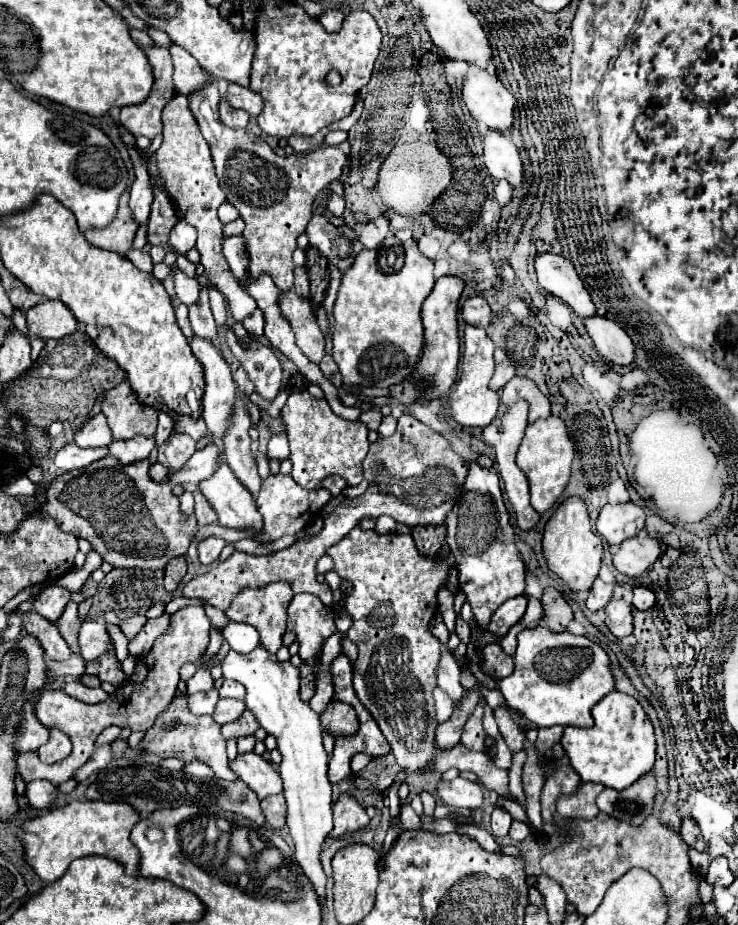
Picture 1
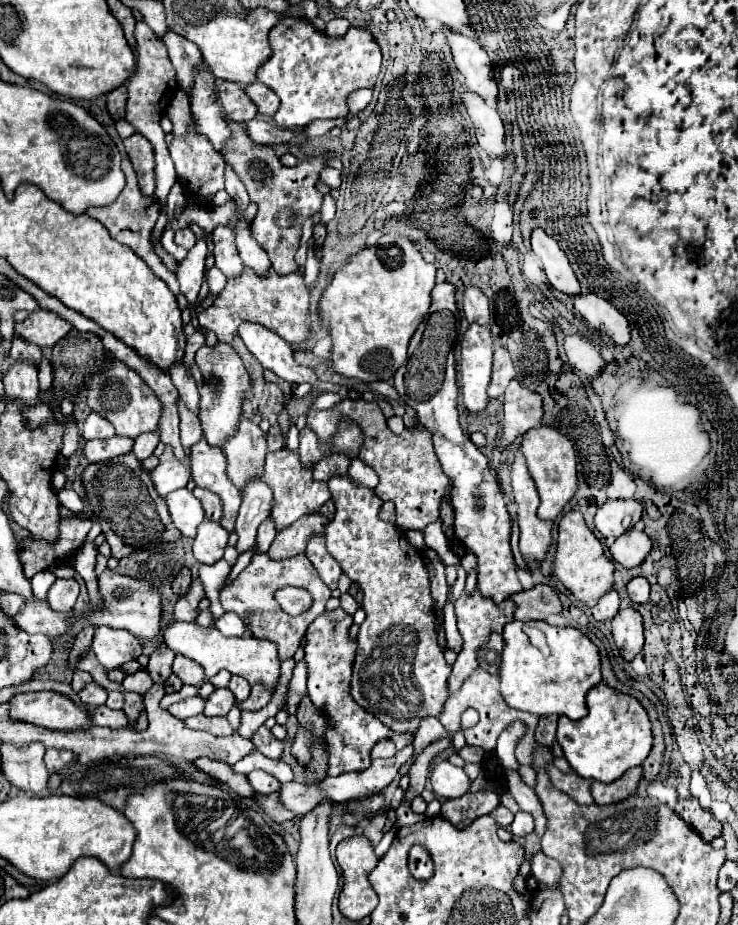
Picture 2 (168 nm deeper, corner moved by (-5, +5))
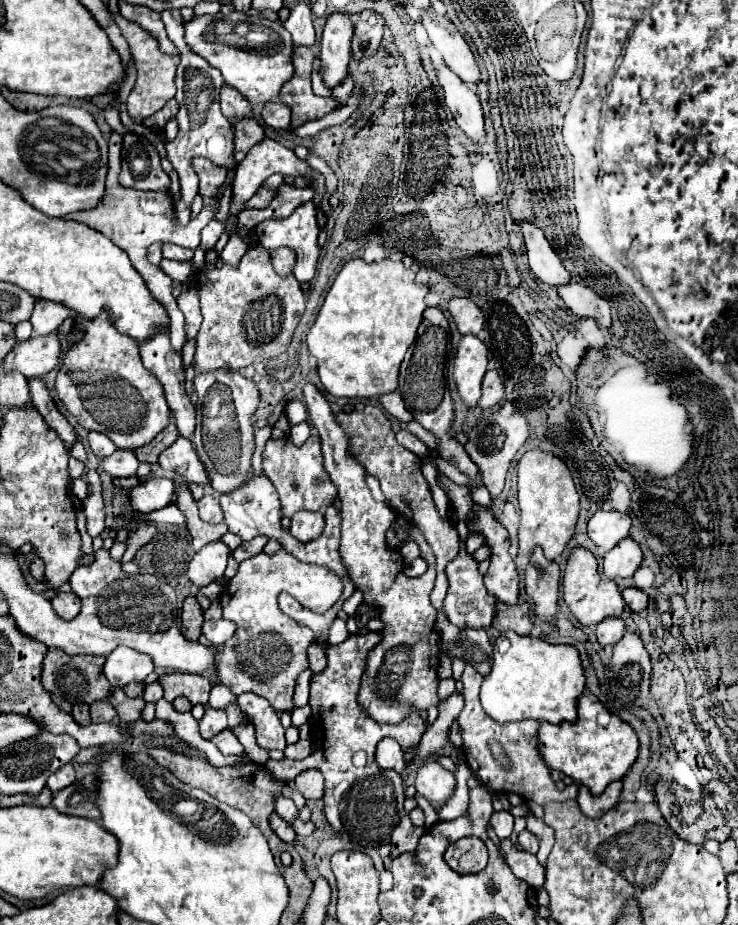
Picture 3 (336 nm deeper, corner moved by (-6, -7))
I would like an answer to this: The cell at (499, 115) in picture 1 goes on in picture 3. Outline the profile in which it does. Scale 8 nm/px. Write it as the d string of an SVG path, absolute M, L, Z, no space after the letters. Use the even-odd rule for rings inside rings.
M425 12L423 14L423 26L433 42L433 46L441 52L447 66L467 84L475 86L481 80L479 64L465 42L465 38L459 34L453 22L449 22L443 14L437 12Z

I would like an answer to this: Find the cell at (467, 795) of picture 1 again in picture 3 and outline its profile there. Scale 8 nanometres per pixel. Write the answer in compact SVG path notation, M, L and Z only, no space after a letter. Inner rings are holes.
M427 762L417 772L415 788L433 804L445 804L455 792L455 776L439 762Z

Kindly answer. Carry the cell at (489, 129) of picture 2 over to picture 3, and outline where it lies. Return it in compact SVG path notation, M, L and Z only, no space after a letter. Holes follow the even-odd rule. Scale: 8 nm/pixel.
M437 68L439 84L445 90L445 102L453 112L459 128L475 142L481 144L485 140L485 118L477 92L461 82L451 70Z

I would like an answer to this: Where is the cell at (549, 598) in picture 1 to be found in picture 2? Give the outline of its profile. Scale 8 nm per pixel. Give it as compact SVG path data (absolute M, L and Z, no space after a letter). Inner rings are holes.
M538 584L530 590L522 590L522 592L514 594L512 600L516 604L514 618L522 620L522 622L546 620L546 616L562 612L562 604L560 604L556 592L544 584Z

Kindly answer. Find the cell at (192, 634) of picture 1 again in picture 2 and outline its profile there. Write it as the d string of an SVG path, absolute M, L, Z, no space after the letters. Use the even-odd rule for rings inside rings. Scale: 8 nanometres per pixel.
M20 692L8 700L8 706L10 720L50 730L76 730L92 724L80 706L58 692Z

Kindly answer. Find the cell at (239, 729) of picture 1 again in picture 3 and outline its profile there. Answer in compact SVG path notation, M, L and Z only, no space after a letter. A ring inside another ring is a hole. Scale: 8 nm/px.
M283 548L275 554L259 552L251 556L249 560L243 560L239 564L239 572L227 582L225 592L221 594L223 618L237 622L237 634L233 636L233 640L219 646L223 648L223 660L219 660L219 676L223 676L223 684L229 686L233 694L239 696L243 692L253 692L269 700L275 712L289 712L293 708L295 680L301 670L309 668L307 666L307 646L313 642L313 632L309 628L295 624L295 620L291 620L289 616L281 614L277 606L279 592L287 592L295 596L303 606L307 606L313 612L325 612L341 596L343 584L339 582L339 576L335 576L331 570L323 566L315 566L315 564L305 564Z

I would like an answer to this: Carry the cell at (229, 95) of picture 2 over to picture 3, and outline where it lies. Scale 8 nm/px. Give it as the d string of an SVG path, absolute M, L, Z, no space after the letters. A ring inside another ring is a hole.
M223 86L223 92L221 92L221 110L227 118L231 120L241 120L241 118L247 118L253 114L253 108L251 104L231 86Z

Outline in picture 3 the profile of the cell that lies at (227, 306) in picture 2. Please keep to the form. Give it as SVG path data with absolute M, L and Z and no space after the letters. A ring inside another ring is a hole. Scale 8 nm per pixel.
M251 246L235 268L205 264L203 270L211 286L199 284L203 324L195 338L195 372L223 366L239 370L247 364L275 358L289 348L293 332L305 312L305 294L295 276L281 278L275 274L269 250Z

